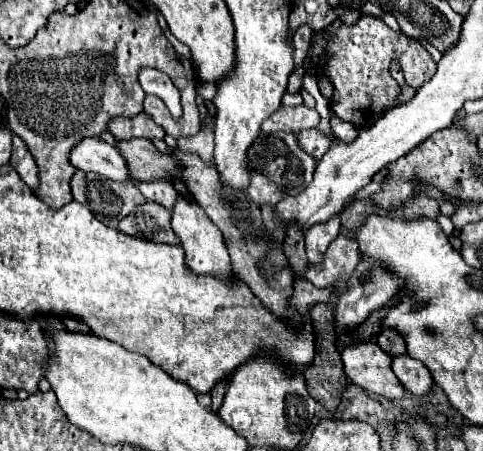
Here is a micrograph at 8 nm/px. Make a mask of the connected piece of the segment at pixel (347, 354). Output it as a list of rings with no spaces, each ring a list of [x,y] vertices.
[[[373,342],[351,344],[341,352],[341,360],[345,364],[347,378],[365,388],[367,392],[381,394],[389,400],[397,400],[403,396],[405,388],[397,380],[391,370],[391,356]]]

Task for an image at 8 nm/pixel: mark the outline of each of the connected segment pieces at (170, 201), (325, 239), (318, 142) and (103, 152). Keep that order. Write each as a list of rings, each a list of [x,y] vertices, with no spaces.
[[[167,180],[141,182],[137,188],[139,188],[139,192],[145,196],[147,202],[155,202],[155,204],[167,208],[169,212],[173,212],[173,206],[175,206],[175,202],[177,202],[179,192],[173,188],[171,182],[167,182]]]
[[[331,218],[331,222],[323,222],[323,224],[311,226],[311,230],[307,230],[305,250],[307,250],[309,264],[317,266],[317,264],[323,262],[329,244],[339,236],[339,232],[341,232],[339,218]]]
[[[303,130],[297,134],[299,138],[299,146],[303,146],[303,150],[307,150],[315,160],[319,160],[331,146],[331,142],[339,142],[335,138],[335,134],[323,134],[319,130]]]
[[[85,138],[79,146],[75,146],[71,152],[71,164],[83,172],[95,172],[115,182],[137,184],[137,180],[129,178],[129,166],[119,150],[99,138]]]

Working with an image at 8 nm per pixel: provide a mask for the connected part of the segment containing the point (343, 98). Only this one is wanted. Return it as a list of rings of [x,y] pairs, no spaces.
[[[361,16],[357,24],[343,24],[335,32],[325,54],[315,62],[313,68],[317,76],[323,74],[333,82],[331,110],[345,122],[351,122],[357,128],[365,128],[381,118],[387,108],[393,108],[395,98],[401,92],[399,84],[389,72],[393,60],[399,62],[405,82],[413,88],[423,86],[437,70],[431,54],[419,42],[411,42],[411,38],[395,32],[375,16]]]

